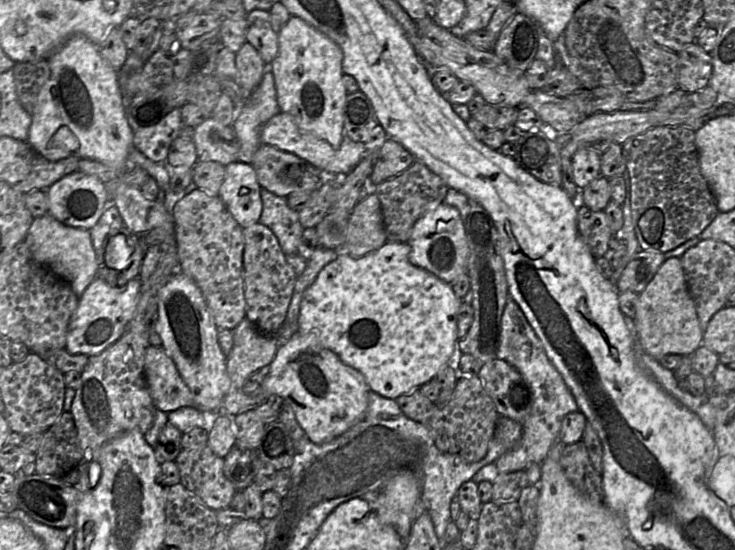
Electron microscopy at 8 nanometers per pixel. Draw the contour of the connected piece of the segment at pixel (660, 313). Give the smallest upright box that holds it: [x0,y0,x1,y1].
[634,258,703,361]

